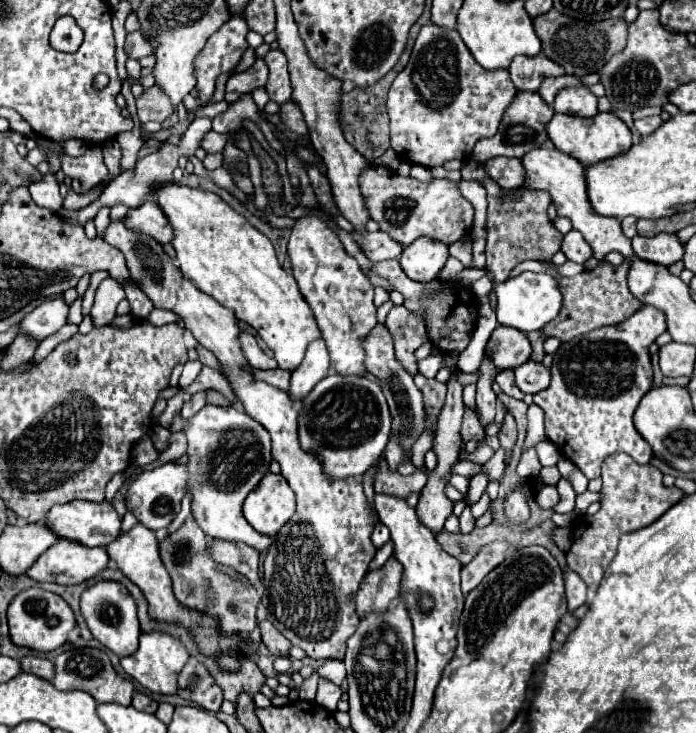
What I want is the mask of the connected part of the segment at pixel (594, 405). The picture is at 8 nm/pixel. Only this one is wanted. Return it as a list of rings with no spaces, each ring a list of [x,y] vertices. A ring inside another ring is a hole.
[[[642,307],[632,317],[622,321],[620,325],[604,325],[586,335],[574,337],[568,343],[562,343],[554,363],[552,363],[552,385],[534,395],[534,403],[544,409],[546,415],[546,437],[558,447],[558,451],[570,459],[580,471],[588,477],[600,477],[600,467],[604,459],[612,453],[628,453],[638,463],[648,463],[652,459],[652,449],[644,441],[644,437],[636,431],[632,423],[632,415],[652,387],[652,365],[648,347],[654,339],[666,331],[662,311],[654,307]]]

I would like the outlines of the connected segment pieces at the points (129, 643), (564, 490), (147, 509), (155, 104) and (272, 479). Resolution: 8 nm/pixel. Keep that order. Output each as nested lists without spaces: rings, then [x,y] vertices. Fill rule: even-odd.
[[[100,581],[86,589],[80,599],[82,617],[92,633],[94,639],[98,639],[104,647],[108,647],[118,657],[128,657],[138,649],[138,637],[140,637],[140,625],[136,617],[136,603],[130,597],[128,589],[116,581]]]
[[[562,477],[556,487],[560,493],[560,503],[554,507],[554,511],[556,513],[570,513],[574,509],[574,499],[576,499],[576,493],[574,493],[570,481],[566,477]]]
[[[168,461],[168,463],[152,469],[152,471],[144,471],[130,485],[130,489],[126,493],[126,507],[148,529],[154,529],[154,531],[166,529],[180,511],[180,501],[186,495],[186,487],[188,487],[188,469],[186,469],[186,465],[176,463],[176,461]]]
[[[152,91],[152,99],[138,99],[136,107],[138,107],[138,119],[142,123],[164,121],[174,111],[168,97],[162,91]]]
[[[268,473],[244,501],[246,521],[264,535],[276,535],[296,511],[296,495],[282,475]]]

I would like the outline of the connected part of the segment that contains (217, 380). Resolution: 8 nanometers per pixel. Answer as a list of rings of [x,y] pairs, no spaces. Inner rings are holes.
[[[202,367],[200,375],[196,377],[196,381],[188,387],[188,393],[194,395],[198,391],[206,391],[206,389],[216,389],[220,391],[228,401],[230,405],[240,405],[240,401],[236,401],[236,397],[232,397],[232,389],[228,389],[228,381],[224,381],[224,375],[220,371],[214,371],[210,367]]]

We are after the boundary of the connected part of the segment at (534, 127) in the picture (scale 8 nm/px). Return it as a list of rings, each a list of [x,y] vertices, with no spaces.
[[[518,93],[512,101],[512,105],[506,109],[498,133],[490,139],[480,139],[476,143],[476,149],[472,151],[472,159],[476,163],[484,163],[492,157],[506,155],[506,157],[524,157],[524,153],[530,153],[536,147],[542,147],[548,139],[546,125],[554,117],[554,109],[550,105],[544,105],[544,99],[538,93]]]

